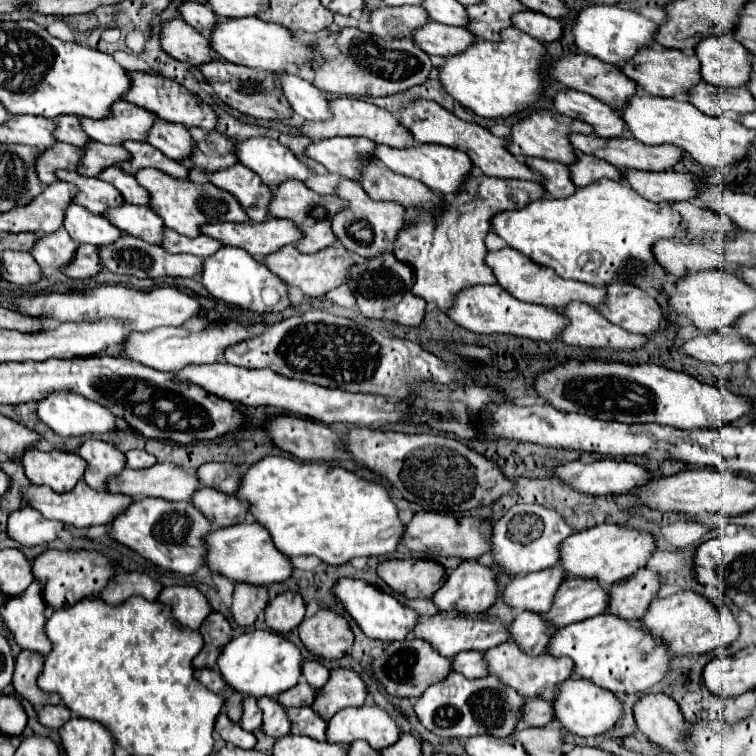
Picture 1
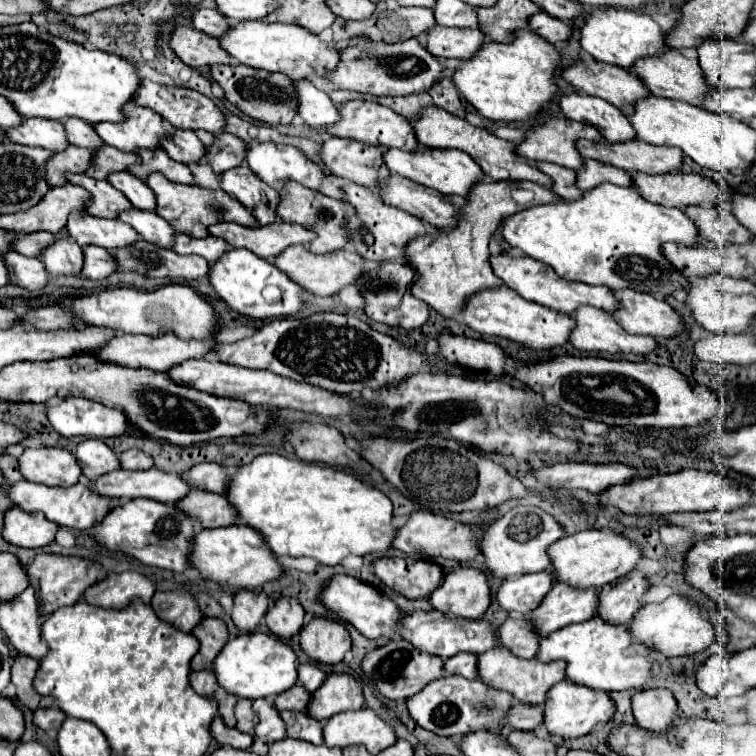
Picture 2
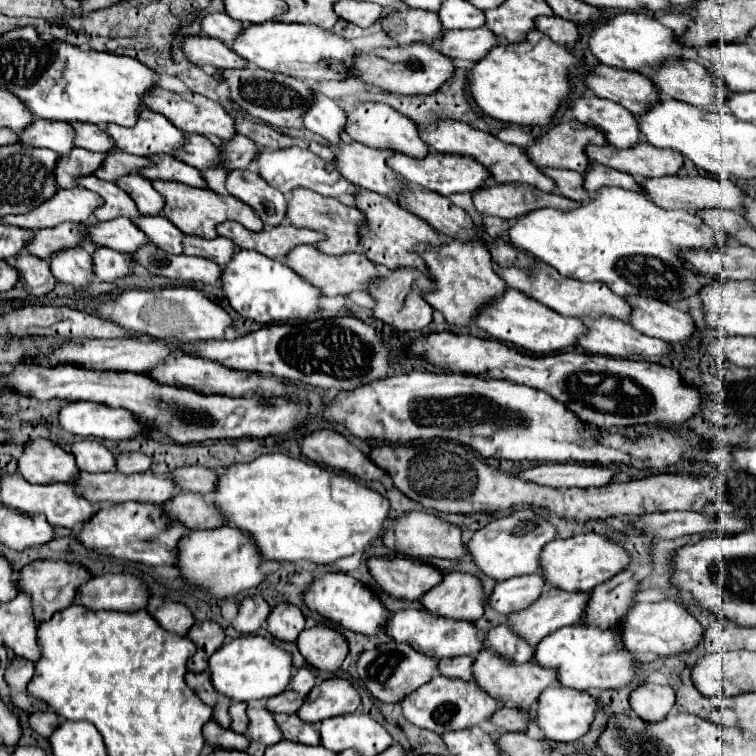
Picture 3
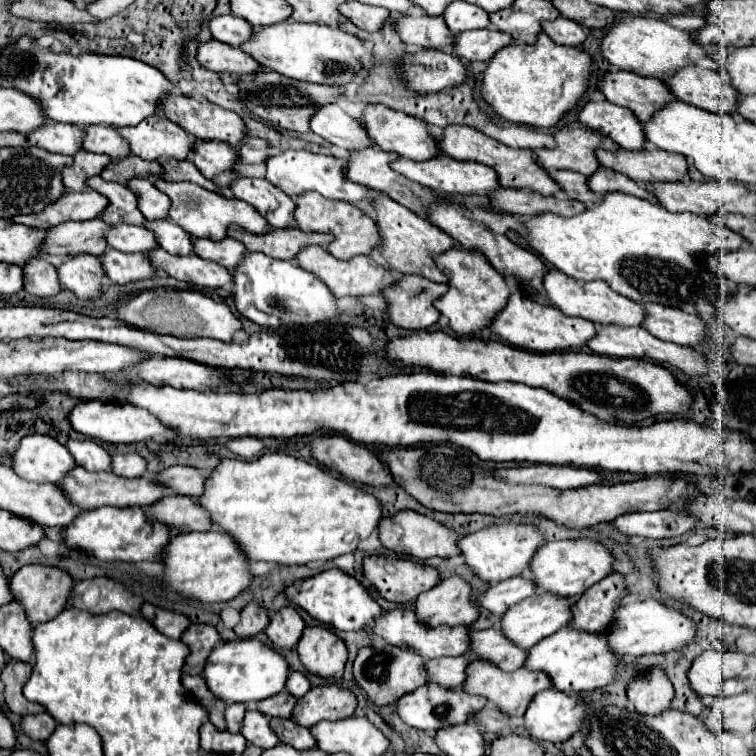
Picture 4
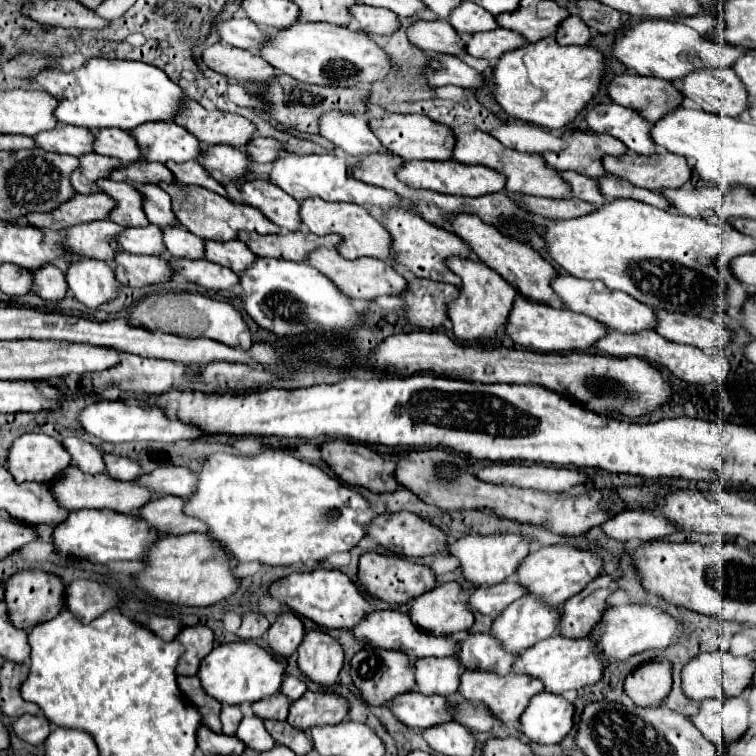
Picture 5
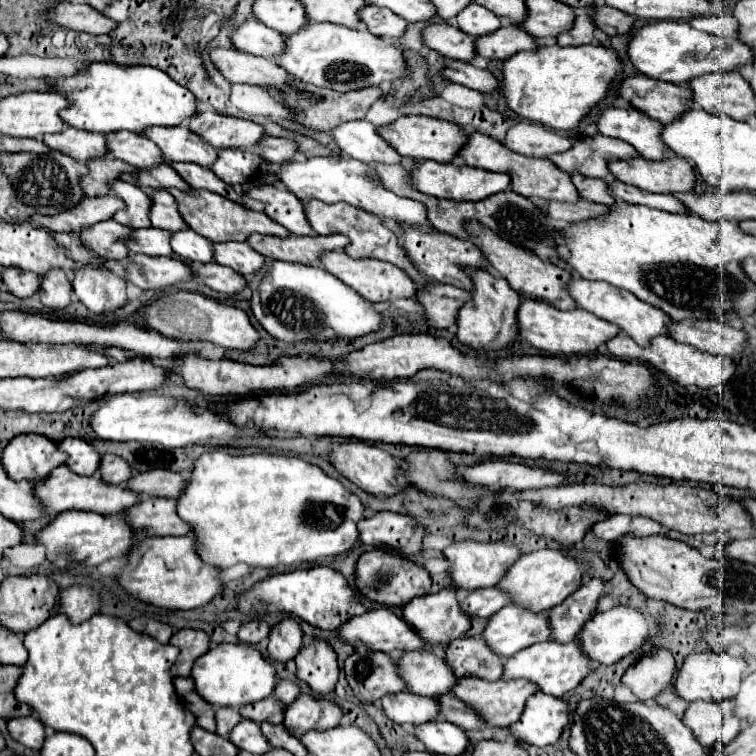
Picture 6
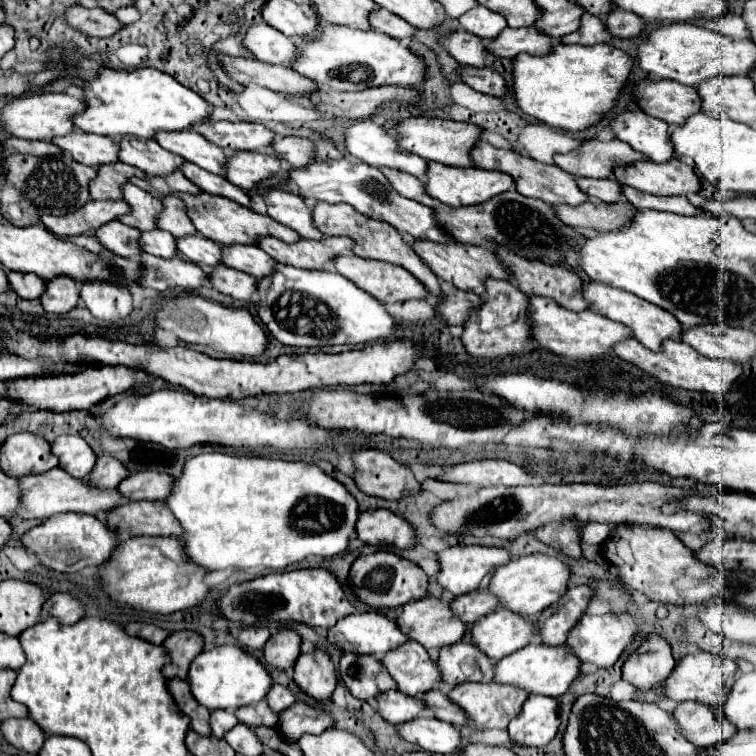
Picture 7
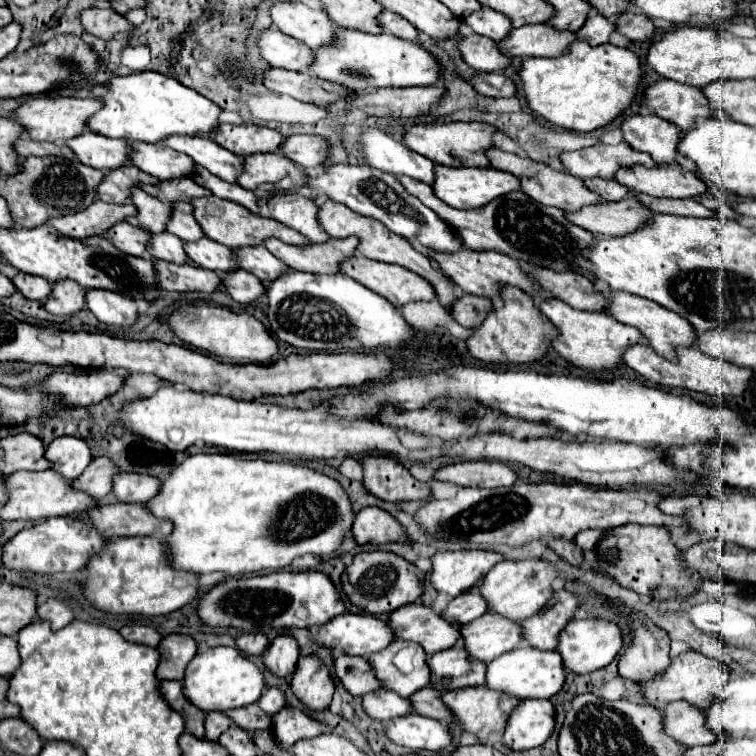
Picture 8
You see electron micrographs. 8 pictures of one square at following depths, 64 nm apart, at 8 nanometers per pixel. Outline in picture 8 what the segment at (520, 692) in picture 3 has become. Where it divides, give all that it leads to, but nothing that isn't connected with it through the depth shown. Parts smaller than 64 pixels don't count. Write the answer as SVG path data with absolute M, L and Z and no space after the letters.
M470 686L470 688L458 688L442 694L444 704L456 714L458 722L466 732L474 732L480 740L484 740L490 732L502 732L506 728L506 722L512 714L512 710L520 704L520 698L510 696L500 690L492 690L488 686Z

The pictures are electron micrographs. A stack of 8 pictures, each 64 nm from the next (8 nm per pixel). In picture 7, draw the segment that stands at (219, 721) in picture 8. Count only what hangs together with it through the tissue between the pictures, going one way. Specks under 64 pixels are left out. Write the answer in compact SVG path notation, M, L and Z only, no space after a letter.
M212 710L212 736L224 738L224 734L238 724L238 718L232 710Z

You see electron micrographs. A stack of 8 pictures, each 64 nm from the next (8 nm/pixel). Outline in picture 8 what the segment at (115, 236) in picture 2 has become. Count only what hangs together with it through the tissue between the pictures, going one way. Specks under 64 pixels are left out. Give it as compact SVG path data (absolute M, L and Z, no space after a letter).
M170 232L152 234L150 240L148 240L148 254L152 258L176 262L176 264L186 262L184 248L182 248L182 240L178 236L174 236L174 234L170 234Z

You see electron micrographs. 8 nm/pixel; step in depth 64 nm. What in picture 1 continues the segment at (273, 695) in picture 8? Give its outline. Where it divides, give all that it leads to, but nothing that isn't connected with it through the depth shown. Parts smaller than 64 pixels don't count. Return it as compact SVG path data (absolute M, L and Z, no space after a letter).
M318 660L304 662L302 664L302 674L308 680L308 684L312 684L314 688L322 688L328 682L328 678L330 678L328 668L322 662L318 662Z

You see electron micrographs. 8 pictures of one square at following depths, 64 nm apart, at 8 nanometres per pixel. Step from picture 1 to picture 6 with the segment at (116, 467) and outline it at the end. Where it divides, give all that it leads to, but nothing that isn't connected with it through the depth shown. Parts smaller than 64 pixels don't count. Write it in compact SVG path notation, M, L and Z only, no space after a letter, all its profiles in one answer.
M64 438L60 450L68 454L66 466L82 476L92 476L100 468L100 454L84 438Z

